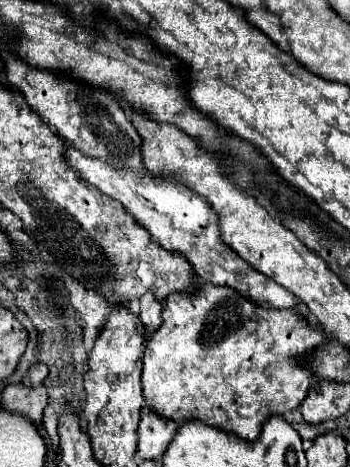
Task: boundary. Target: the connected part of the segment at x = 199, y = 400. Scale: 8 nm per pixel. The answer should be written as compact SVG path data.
M202 285L194 295L170 295L164 303L162 325L146 343L142 369L144 399L158 417L178 425L202 421L252 441L258 439L262 425L272 415L284 415L302 403L312 383L312 373L302 365L302 357L324 341L324 333L298 319L294 311L274 311L250 303L230 287Z

